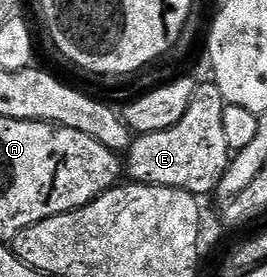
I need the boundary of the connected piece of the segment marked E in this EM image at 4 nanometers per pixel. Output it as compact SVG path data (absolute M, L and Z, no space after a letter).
M201 81L182 120L165 130L136 134L126 151L126 174L133 183L162 188L178 188L197 196L211 195L233 155L226 144L222 112L225 100L215 81Z

